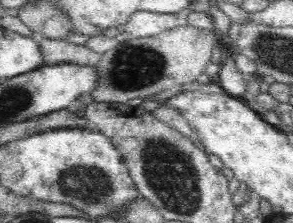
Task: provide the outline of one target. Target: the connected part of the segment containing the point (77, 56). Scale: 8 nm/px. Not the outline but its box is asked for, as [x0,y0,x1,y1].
[38,39,90,65]

